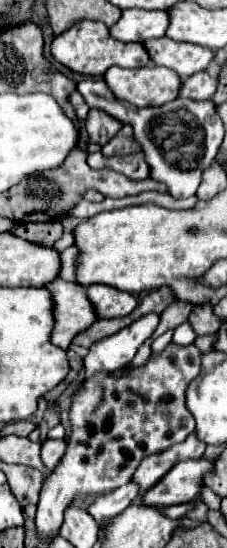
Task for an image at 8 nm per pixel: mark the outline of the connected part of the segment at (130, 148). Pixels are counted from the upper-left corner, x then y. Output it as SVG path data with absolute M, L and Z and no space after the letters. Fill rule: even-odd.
M123 125L123 129L107 143L103 145L103 155L112 157L117 155L131 155L135 151L139 151L137 143L133 143L133 131L129 125Z

